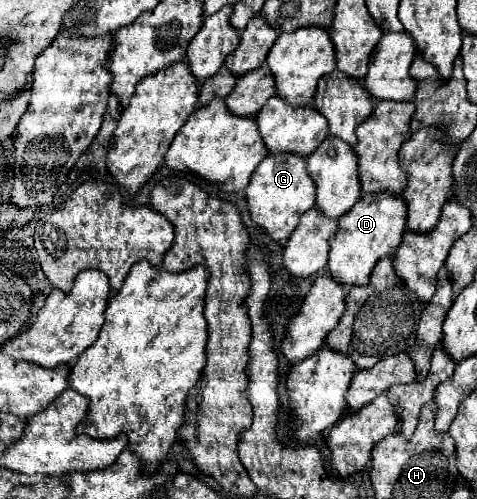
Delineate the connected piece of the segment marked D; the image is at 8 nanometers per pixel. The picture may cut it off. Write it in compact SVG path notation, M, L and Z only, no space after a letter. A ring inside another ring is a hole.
M362 195L362 199L338 219L338 231L330 241L328 273L342 285L366 285L374 265L382 257L394 257L406 231L406 203L394 195Z

